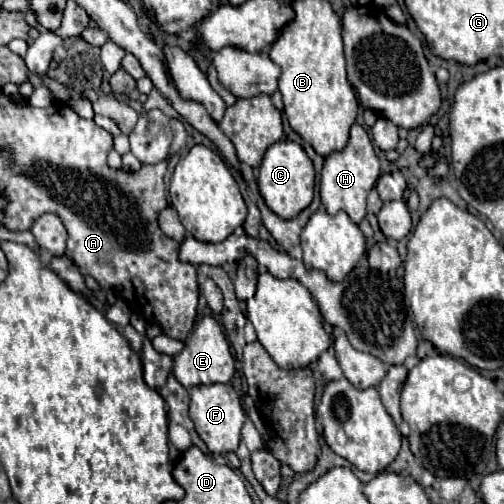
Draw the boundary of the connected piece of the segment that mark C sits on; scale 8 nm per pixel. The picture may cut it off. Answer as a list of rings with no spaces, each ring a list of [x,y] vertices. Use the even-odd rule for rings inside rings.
[[[280,140],[272,144],[260,164],[260,176],[258,176],[258,188],[266,202],[266,206],[272,212],[278,212],[278,216],[298,216],[302,208],[310,206],[314,196],[314,166],[308,154],[302,150],[300,144],[292,140]]]

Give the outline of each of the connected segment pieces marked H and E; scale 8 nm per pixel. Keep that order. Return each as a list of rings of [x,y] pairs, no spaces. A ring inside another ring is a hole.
[[[354,124],[350,130],[348,146],[342,152],[334,152],[324,162],[324,168],[320,174],[322,206],[332,216],[334,216],[334,212],[346,212],[350,216],[350,220],[354,220],[354,224],[360,224],[366,214],[366,196],[368,196],[370,188],[374,188],[378,174],[380,174],[380,162],[374,152],[372,140],[360,124]]]
[[[202,318],[196,324],[194,334],[186,340],[182,352],[174,356],[174,378],[184,386],[202,386],[202,384],[216,384],[216,382],[230,382],[234,376],[234,358],[230,354],[228,340],[222,332],[222,326],[214,318]]]

